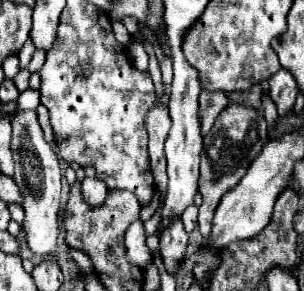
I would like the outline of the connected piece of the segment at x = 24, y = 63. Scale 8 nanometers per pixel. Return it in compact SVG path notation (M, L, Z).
M29 37L25 44L23 45L22 49L19 52L19 60L20 60L20 70L27 68L29 65L32 56L35 52L36 48L34 47L31 38Z

